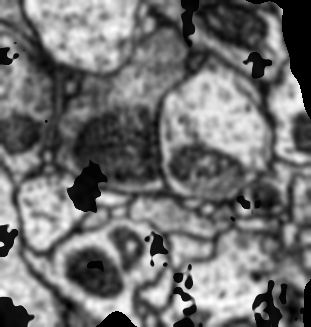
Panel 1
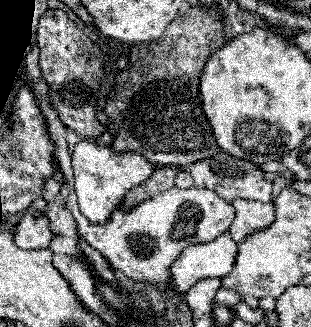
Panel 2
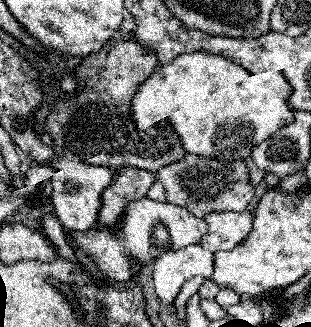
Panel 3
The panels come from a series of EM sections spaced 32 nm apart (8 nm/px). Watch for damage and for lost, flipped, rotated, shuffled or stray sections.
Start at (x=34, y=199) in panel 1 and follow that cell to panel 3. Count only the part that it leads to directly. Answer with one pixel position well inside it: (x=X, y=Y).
(x=77, y=183)

